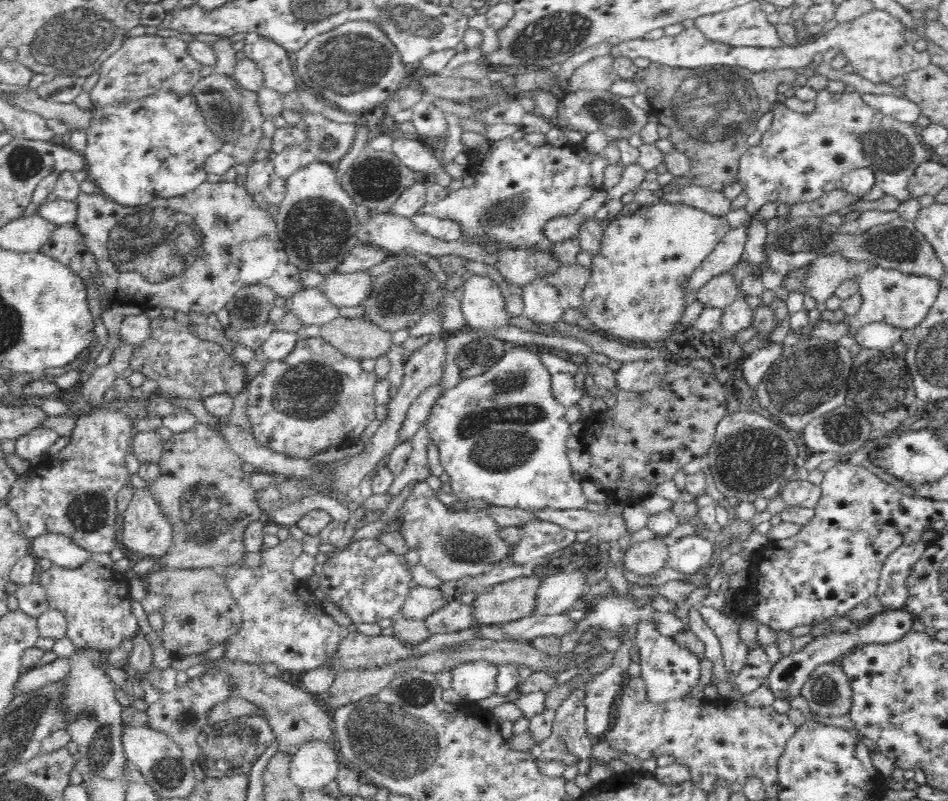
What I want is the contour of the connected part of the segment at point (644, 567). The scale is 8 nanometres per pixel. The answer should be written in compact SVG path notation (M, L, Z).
M658 538L646 542L631 544L624 552L624 570L634 572L638 576L650 576L666 566L669 558L667 543Z

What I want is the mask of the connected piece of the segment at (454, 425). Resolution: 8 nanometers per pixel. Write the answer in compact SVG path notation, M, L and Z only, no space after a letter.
M514 346L486 373L461 378L430 407L423 426L426 427L429 443L438 448L439 461L450 478L446 488L459 500L485 498L495 506L529 511L586 507L588 499L582 492L581 481L572 477L566 446L568 436L571 436L571 423L566 420L568 407L554 397L551 376L550 368L538 356L537 349Z

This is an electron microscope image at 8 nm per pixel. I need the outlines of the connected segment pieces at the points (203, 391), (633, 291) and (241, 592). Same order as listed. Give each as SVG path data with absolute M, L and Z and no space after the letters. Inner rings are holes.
M160 316L150 320L149 335L134 349L129 367L158 384L158 390L174 398L203 400L218 394L236 398L248 381L246 366L224 352L215 341L202 339L175 318Z
M659 202L657 204L642 205L636 211L629 216L617 216L610 224L603 230L602 238L602 253L598 257L592 257L591 278L582 294L584 298L584 315L588 316L588 319L592 321L592 324L597 328L598 332L604 333L609 338L615 338L616 340L622 340L623 342L642 343L646 344L651 341L666 340L674 328L679 324L682 314L684 314L687 303L684 286L690 278L690 274L698 268L698 266L706 259L708 254L712 253L712 250L722 241L722 238L726 237L726 234L730 230L727 217L716 217L704 212L692 208L691 206L684 206L683 204L672 204L668 202Z
M288 537L276 546L264 549L260 553L260 564L254 568L238 566L232 570L221 569L225 576L226 590L231 594L242 615L242 624L236 634L230 635L224 641L224 656L233 661L256 664L274 664L280 671L292 674L332 667L337 658L338 646L348 636L348 628L336 624L324 612L323 606L314 596L307 582L300 581L292 573L293 564L297 559L304 558L302 541Z

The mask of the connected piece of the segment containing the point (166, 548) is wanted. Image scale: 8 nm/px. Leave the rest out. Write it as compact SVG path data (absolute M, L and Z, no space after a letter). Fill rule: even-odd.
M135 489L124 514L122 530L122 544L128 553L158 560L170 552L174 538L172 533L170 522L149 489Z

